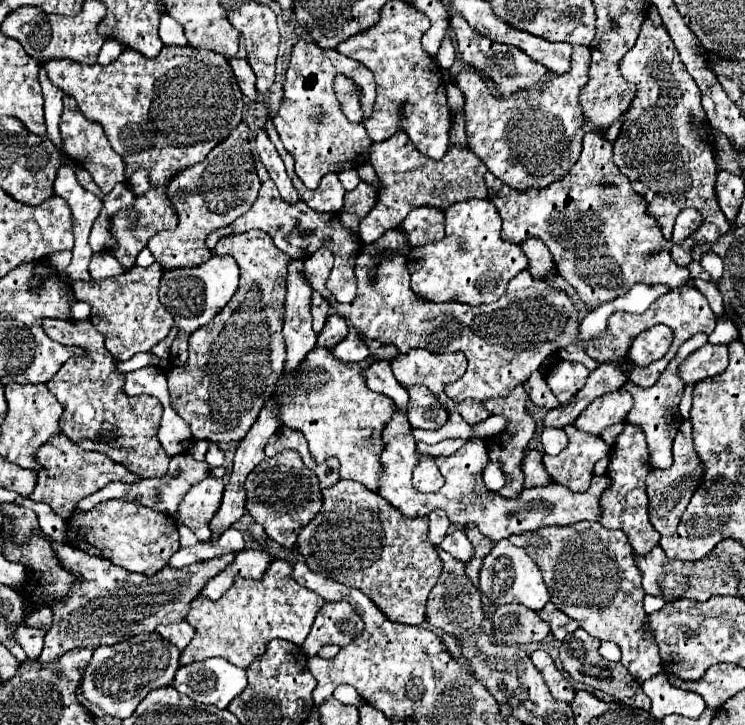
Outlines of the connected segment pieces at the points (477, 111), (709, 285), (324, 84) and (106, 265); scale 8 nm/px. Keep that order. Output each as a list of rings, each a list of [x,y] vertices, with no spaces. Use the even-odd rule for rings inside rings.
[[[573,46],[571,56],[571,70],[561,76],[553,76],[537,98],[521,98],[513,96],[509,100],[501,100],[489,92],[489,88],[483,84],[481,76],[477,72],[461,72],[457,74],[455,84],[465,96],[465,132],[469,148],[485,162],[489,172],[493,172],[499,180],[507,182],[515,190],[527,190],[527,188],[541,188],[549,186],[549,182],[555,182],[557,178],[563,178],[569,168],[577,162],[577,156],[581,152],[581,140],[583,140],[583,110],[579,106],[579,90],[588,82],[588,70],[591,64],[591,51],[587,46]]]
[[[695,280],[695,286],[697,286],[697,290],[709,300],[709,306],[711,306],[711,310],[715,312],[715,316],[717,316],[717,318],[723,318],[723,316],[725,316],[723,300],[721,300],[721,294],[719,294],[719,290],[717,290],[715,280],[711,280],[711,282]]]
[[[329,50],[329,70],[313,70],[313,74],[285,74],[283,106],[273,118],[273,124],[279,132],[283,146],[295,158],[295,172],[307,188],[315,188],[319,184],[319,178],[329,172],[351,170],[369,162],[371,138],[367,136],[365,124],[363,122],[349,124],[335,98],[333,78],[337,72],[349,76],[353,82],[361,86],[363,90],[361,106],[365,116],[369,116],[369,110],[373,108],[373,94],[375,94],[373,74],[365,70],[361,62],[353,62],[351,58],[339,54],[337,50]]]
[[[99,252],[99,254],[93,254],[89,272],[91,272],[93,280],[101,280],[101,278],[119,276],[125,272],[125,268],[117,262],[117,258],[113,258],[111,252]]]

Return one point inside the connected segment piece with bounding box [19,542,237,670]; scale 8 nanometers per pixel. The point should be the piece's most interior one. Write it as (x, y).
(111, 604)

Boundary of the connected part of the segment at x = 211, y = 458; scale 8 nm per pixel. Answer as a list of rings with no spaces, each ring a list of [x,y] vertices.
[[[209,444],[209,450],[207,450],[207,458],[205,458],[211,466],[223,466],[225,462],[225,454],[223,450],[217,446],[217,444]]]

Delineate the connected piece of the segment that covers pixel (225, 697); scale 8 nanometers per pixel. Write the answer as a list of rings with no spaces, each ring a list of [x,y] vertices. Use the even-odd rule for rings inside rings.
[[[209,658],[181,666],[175,674],[173,686],[195,702],[227,708],[247,686],[245,670],[229,664],[223,658]]]

